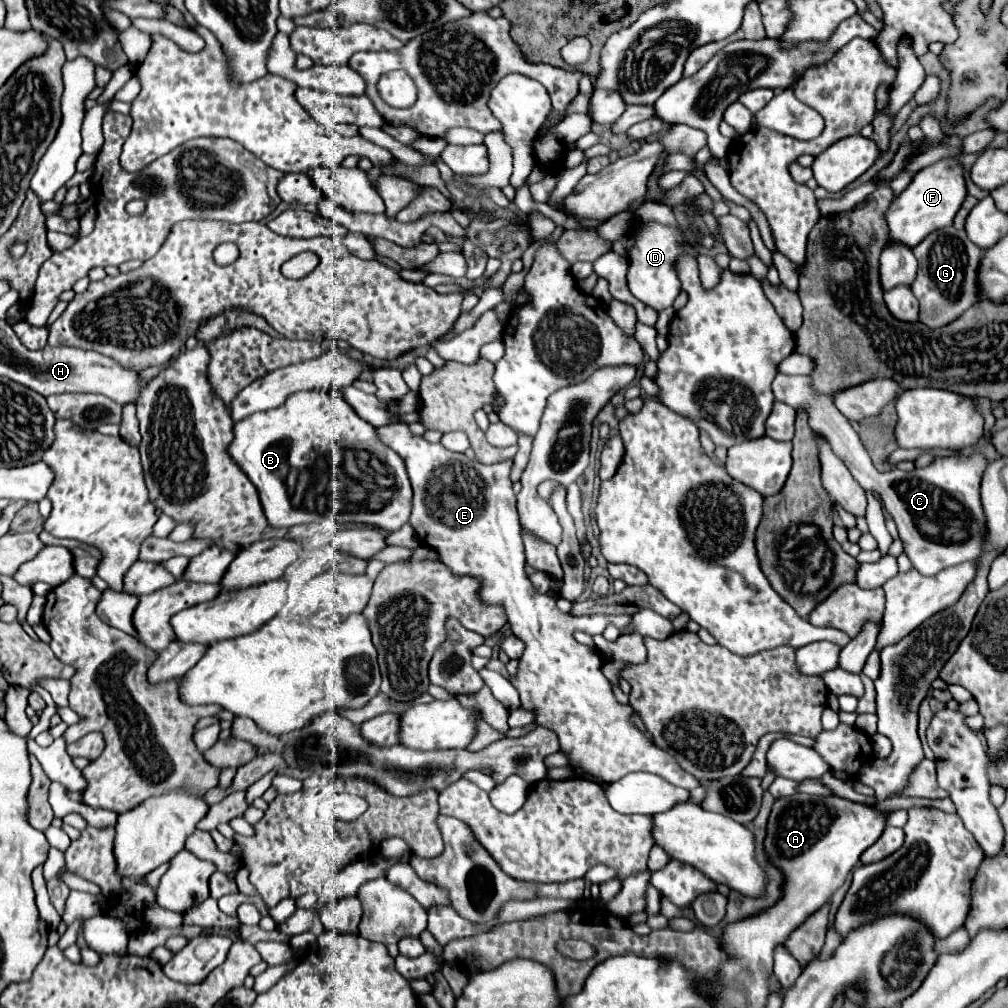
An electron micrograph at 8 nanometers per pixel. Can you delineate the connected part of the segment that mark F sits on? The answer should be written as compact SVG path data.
M944 158L932 166L926 166L914 176L910 186L888 206L886 212L888 244L896 242L908 248L916 248L930 232L952 224L964 198L966 198L966 186L962 166L956 160Z

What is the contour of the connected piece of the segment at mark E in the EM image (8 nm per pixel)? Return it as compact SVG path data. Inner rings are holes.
M402 422L392 424L392 428L378 428L376 432L380 440L386 446L390 446L396 454L400 454L400 458L406 464L408 478L414 490L410 524L416 530L422 544L426 546L430 544L440 554L440 560L446 566L450 566L456 574L478 576L478 580L482 582L480 596L484 602L500 604L506 608L514 636L518 636L524 642L524 652L518 660L518 676L512 678L516 680L512 684L520 692L522 708L536 708L536 724L550 728L558 734L560 748L570 756L570 764L580 766L594 776L600 776L604 782L616 782L630 772L650 772L686 790L696 788L700 782L694 776L688 776L688 772L684 772L676 764L676 760L668 756L668 752L656 748L656 744L652 744L652 740L646 734L642 734L630 724L632 708L620 704L614 698L612 684L602 674L602 666L604 666L602 654L596 648L578 644L572 636L574 630L604 630L610 624L616 626L616 620L612 620L612 616L566 616L558 610L554 598L536 592L536 588L532 586L524 570L526 560L524 560L520 524L516 516L516 494L508 478L512 460L484 466L478 460L468 460L464 454L446 450L440 442L432 444L422 436L412 434L410 428Z

